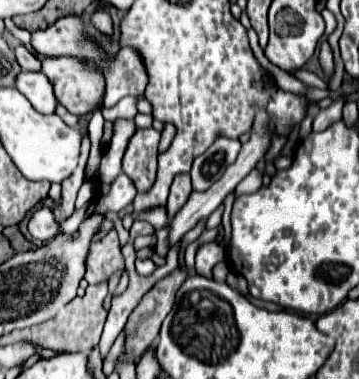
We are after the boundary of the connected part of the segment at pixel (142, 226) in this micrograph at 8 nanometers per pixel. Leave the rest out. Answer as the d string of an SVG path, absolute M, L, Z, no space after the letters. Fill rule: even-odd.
M134 221L129 230L130 237L134 240L139 235L151 235L155 232L154 227L146 221Z

